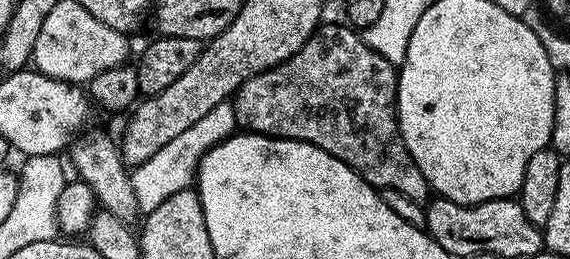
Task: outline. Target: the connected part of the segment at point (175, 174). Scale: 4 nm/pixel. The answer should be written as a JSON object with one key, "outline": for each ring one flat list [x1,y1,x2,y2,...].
{"outline":[[225,102,214,106,201,118,199,122,194,122,194,126,189,126,185,132,178,134,178,138,170,138,158,154,146,158,146,162,135,165,130,172,130,186,134,186,134,195,138,198,138,206,141,213,147,214,158,210,170,194,178,194,184,188,192,188,196,179,196,167,200,165,200,160,216,144,220,144,226,137,233,135,237,131,236,111,231,103]]}

